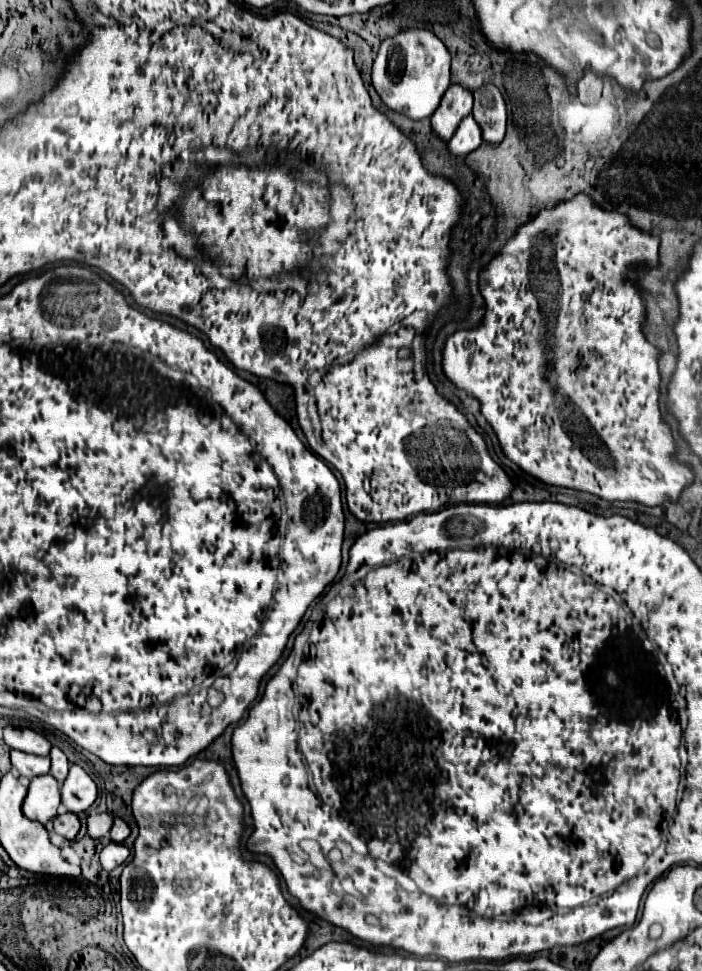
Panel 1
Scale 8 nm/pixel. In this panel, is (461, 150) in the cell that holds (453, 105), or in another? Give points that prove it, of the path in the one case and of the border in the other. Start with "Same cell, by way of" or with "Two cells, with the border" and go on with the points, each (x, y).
Two cells, with the border (447, 143), (452, 139), (454, 132), (458, 129), (458, 126), (460, 125), (460, 122), (466, 116), (471, 115)

